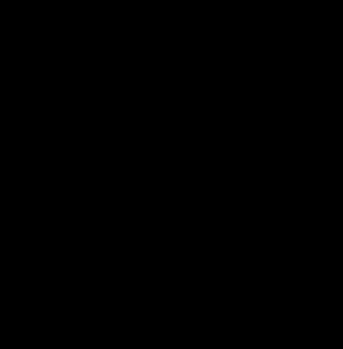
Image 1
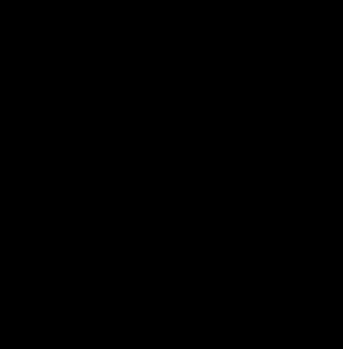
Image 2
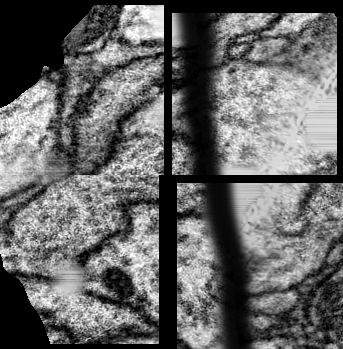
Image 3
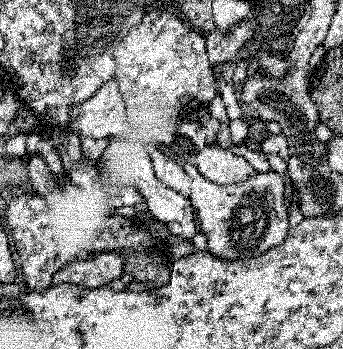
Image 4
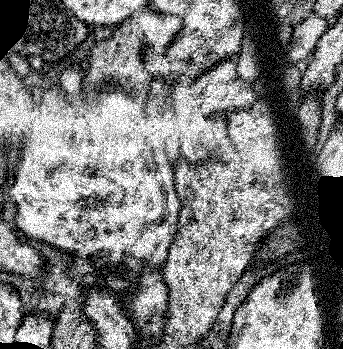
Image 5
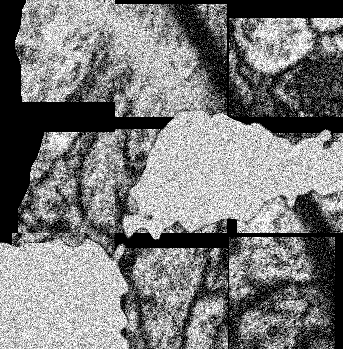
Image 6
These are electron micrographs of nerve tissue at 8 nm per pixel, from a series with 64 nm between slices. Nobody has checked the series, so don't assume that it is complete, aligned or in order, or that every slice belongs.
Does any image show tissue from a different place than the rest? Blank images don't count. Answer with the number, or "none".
4

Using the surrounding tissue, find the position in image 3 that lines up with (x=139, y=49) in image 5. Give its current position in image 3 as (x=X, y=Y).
(x=310, y=228)

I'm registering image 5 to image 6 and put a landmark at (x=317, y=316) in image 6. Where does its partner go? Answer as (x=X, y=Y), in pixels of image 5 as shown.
(x=55, y=283)

